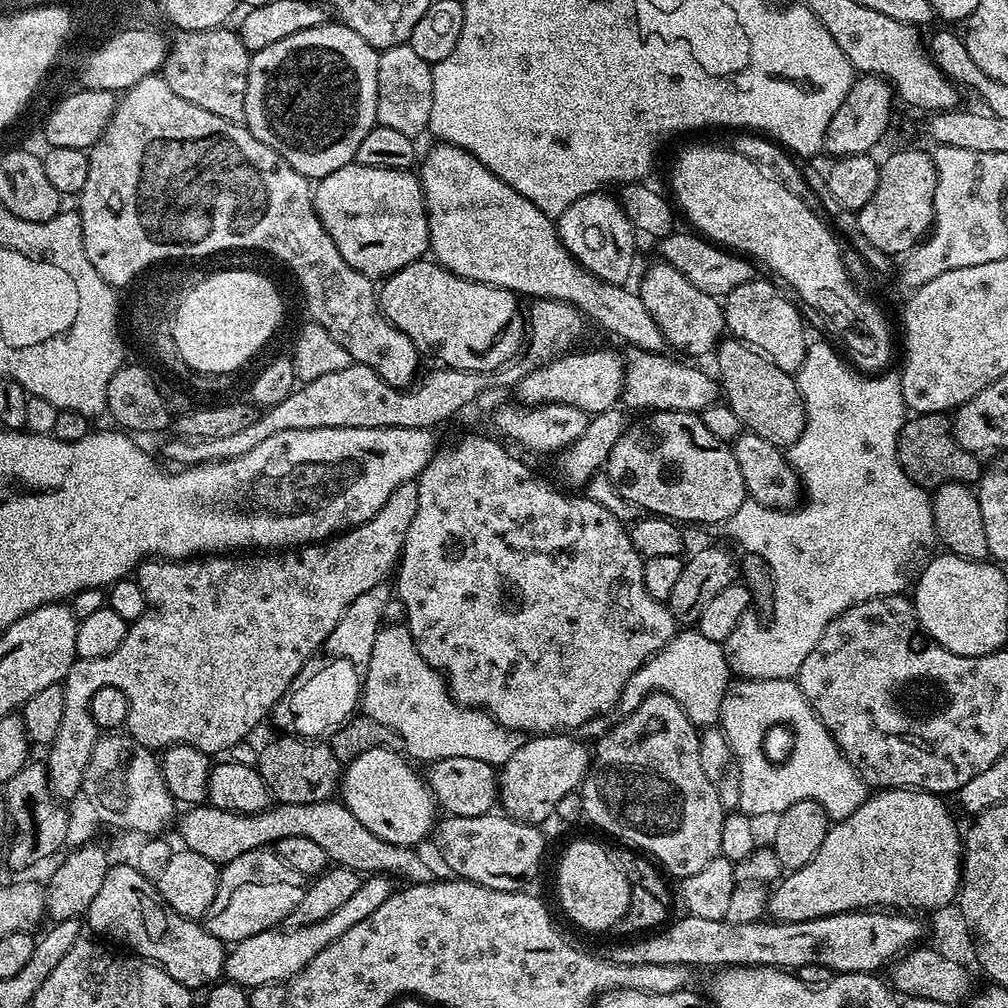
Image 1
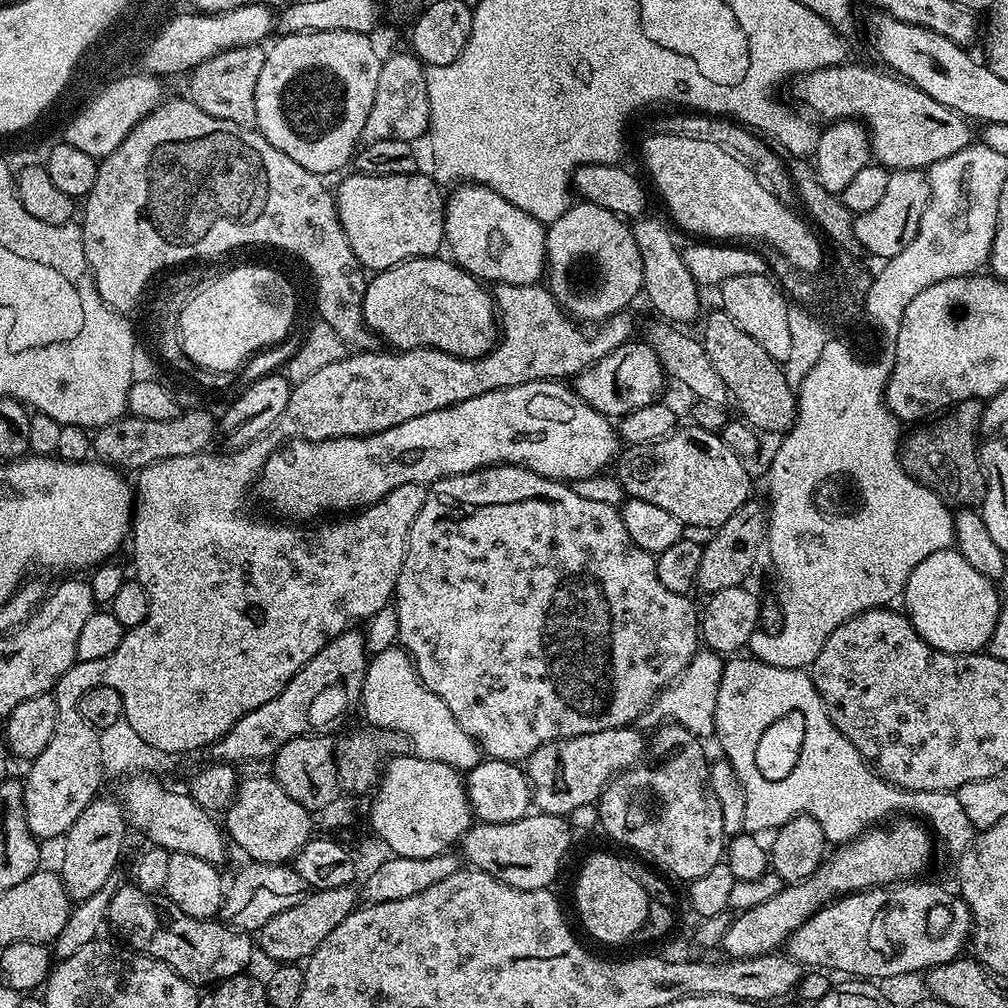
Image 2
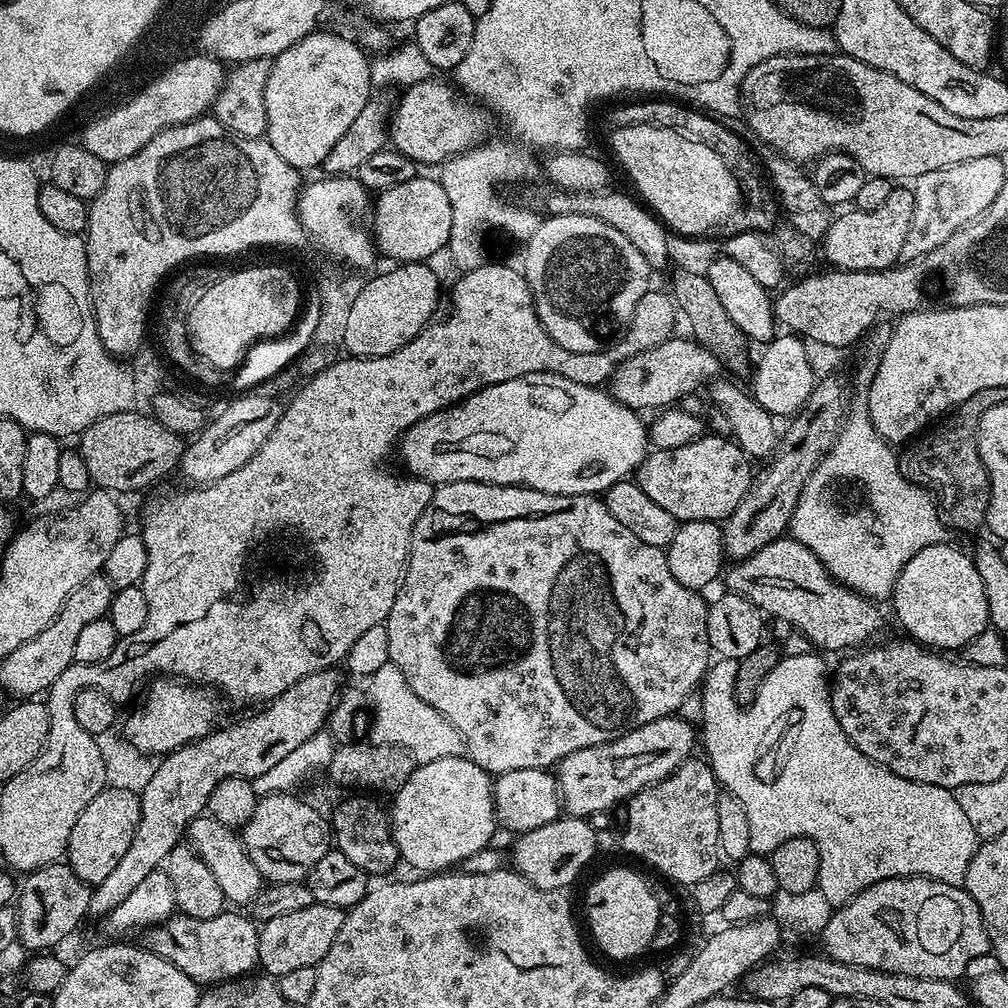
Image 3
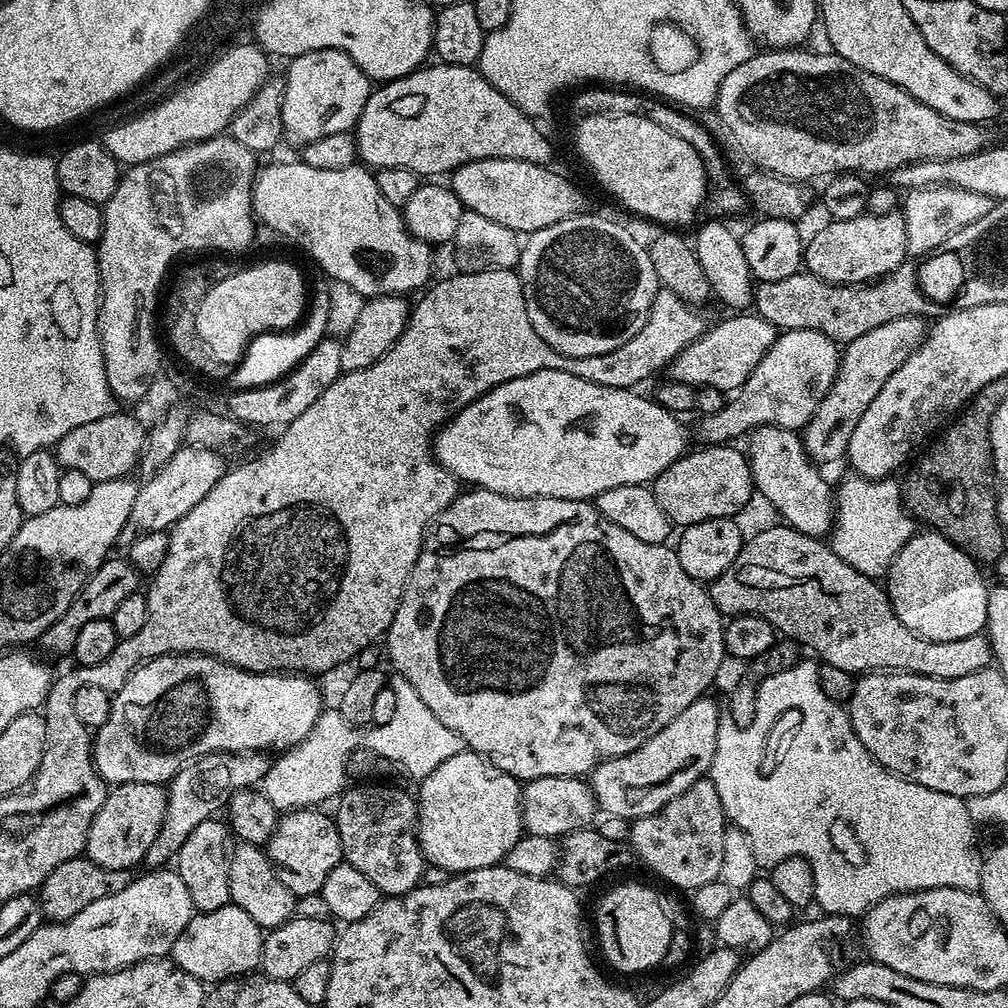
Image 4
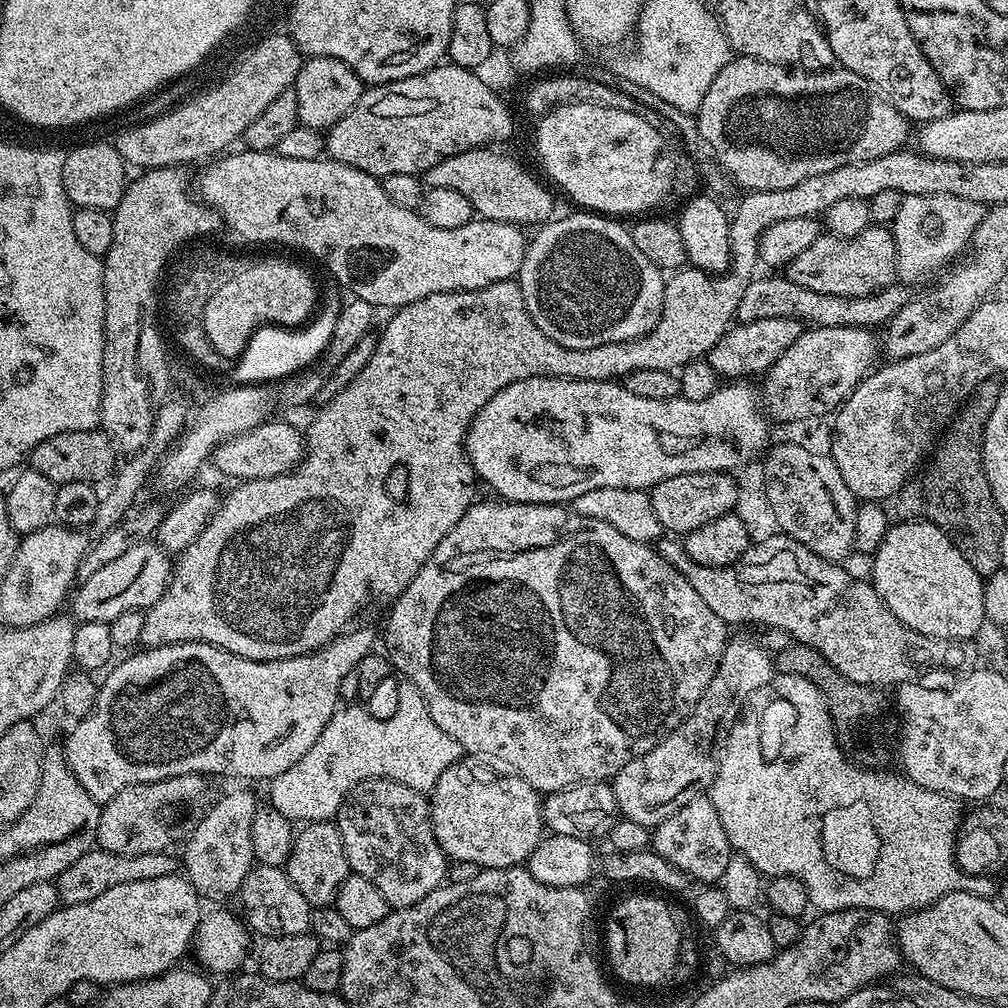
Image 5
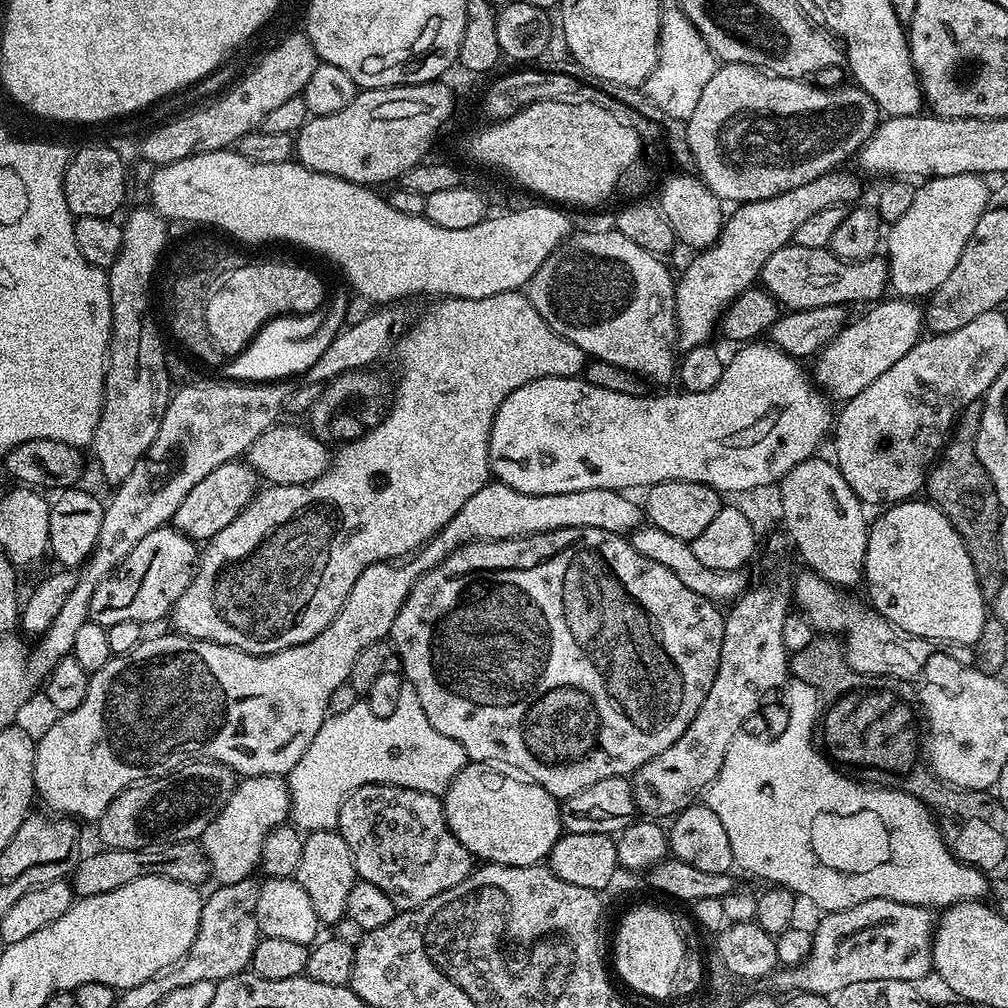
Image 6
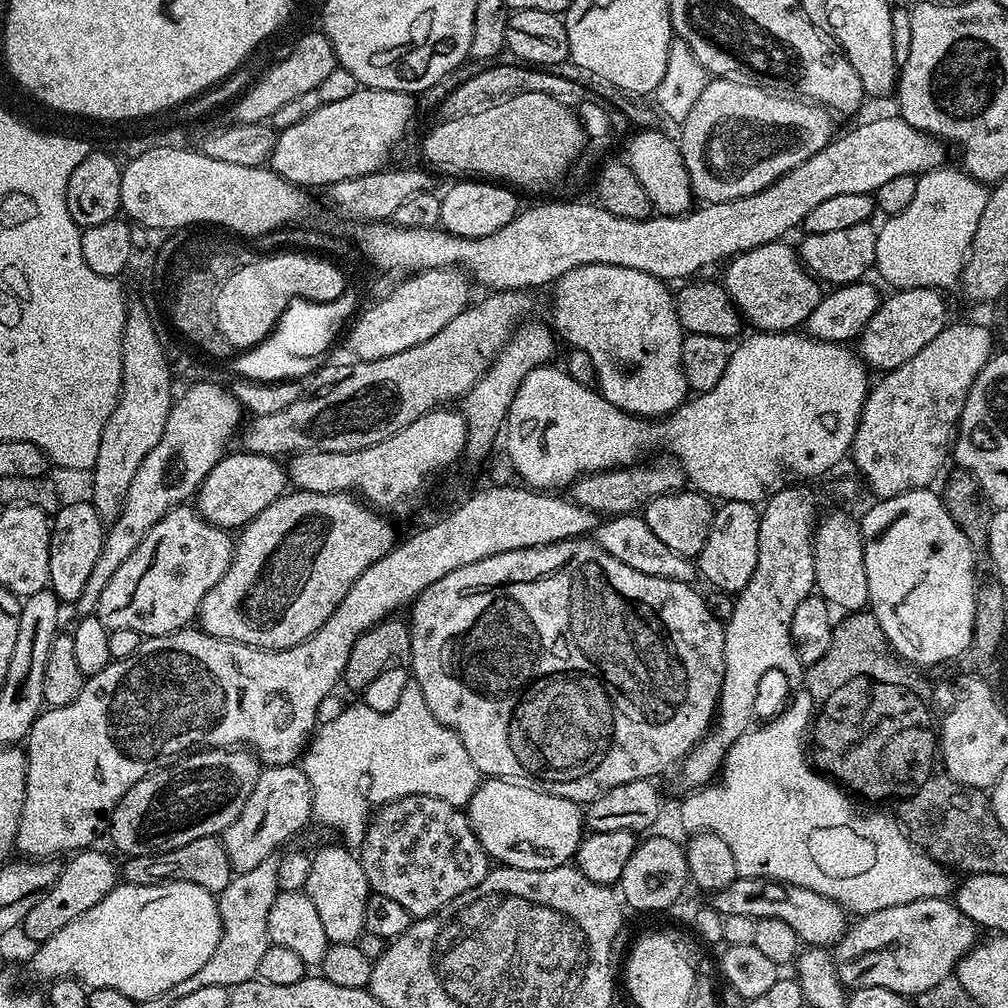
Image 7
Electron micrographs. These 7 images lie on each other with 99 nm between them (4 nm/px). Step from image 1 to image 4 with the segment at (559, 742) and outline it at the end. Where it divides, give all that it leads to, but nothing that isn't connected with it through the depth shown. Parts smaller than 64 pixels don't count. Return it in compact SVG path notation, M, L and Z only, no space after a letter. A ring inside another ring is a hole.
M701 698L686 706L686 710L682 710L674 722L662 726L658 734L642 742L642 746L630 754L604 760L592 769L590 787L596 795L601 813L618 814L631 822L639 816L649 816L651 812L656 812L666 802L682 795L694 782L705 779L712 767L722 715L722 708L708 699Z

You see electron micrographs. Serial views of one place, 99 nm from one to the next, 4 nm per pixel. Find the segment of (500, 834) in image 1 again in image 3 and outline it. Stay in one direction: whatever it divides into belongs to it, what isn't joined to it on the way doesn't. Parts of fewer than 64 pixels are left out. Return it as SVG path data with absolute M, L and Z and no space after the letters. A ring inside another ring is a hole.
M564 814L554 822L546 822L546 826L538 826L538 830L519 833L513 840L516 841L512 844L512 856L510 852L511 867L534 886L558 892L568 890L580 871L595 858L598 834L585 817Z

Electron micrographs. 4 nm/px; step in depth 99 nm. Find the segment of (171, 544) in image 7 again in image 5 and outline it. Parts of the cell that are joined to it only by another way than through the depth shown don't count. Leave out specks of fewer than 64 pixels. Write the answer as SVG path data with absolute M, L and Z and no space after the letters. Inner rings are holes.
M136 544L130 550L126 550L122 558L114 558L114 562L102 566L102 570L83 580L71 597L71 615L82 624L95 620L108 624L114 618L118 618L118 614L126 614L126 610L147 610L154 602L158 602L160 595L167 590L173 567L169 553L159 544Z

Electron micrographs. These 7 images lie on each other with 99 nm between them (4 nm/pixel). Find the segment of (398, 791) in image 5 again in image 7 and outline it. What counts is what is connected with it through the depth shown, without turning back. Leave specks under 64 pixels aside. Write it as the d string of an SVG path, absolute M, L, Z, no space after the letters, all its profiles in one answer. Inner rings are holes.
M407 796L373 811L358 849L372 892L394 898L414 918L434 914L446 902L474 890L490 871L490 857L478 842L463 807L433 796Z

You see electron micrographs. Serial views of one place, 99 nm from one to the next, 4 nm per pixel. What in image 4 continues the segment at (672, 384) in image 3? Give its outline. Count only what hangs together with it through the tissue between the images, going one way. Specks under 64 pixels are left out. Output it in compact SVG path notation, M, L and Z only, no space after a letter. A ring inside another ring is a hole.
M728 314L725 320L709 327L686 350L682 350L671 364L668 365L667 375L677 384L689 384L691 388L714 386L714 390L725 394L735 393L737 388L750 378L754 366L766 358L766 350L774 346L778 330L766 318L757 314Z

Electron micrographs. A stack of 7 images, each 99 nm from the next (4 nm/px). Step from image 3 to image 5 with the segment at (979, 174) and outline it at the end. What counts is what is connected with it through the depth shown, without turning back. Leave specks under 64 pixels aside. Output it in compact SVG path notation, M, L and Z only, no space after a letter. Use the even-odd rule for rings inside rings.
M953 196L904 197L902 210L898 210L898 218L890 225L896 243L897 277L924 276L943 264L951 265L961 255L959 252L969 247L974 230L980 225L985 211L985 205Z

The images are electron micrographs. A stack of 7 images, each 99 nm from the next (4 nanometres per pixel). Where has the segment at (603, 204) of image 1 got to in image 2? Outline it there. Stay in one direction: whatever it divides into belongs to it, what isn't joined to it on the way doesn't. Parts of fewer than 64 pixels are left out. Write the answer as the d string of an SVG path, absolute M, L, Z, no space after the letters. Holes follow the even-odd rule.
M576 202L565 210L562 218L547 225L546 231L548 234L546 287L573 320L577 322L606 321L617 312L625 311L629 307L627 304L636 295L638 297L641 295L644 279L642 278L642 258L638 254L638 242L634 238L631 227L621 217L610 210L602 210L602 206Z

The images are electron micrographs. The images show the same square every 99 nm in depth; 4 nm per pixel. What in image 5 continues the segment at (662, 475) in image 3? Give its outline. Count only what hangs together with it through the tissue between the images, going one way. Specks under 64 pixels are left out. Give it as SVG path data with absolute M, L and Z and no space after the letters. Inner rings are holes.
M683 472L658 482L650 495L654 514L658 514L665 533L687 534L698 530L698 526L706 526L706 522L714 522L714 518L729 515L736 507L739 490L737 477L727 472Z

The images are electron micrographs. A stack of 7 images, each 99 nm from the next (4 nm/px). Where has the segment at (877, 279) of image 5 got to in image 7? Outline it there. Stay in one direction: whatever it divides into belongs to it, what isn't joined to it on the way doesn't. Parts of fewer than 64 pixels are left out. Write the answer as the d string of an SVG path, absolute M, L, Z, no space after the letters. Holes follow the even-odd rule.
M779 239L769 244L763 244L752 248L749 252L741 252L740 255L731 257L723 265L725 268L722 283L725 291L728 292L728 298L735 304L741 317L749 325L753 324L753 329L756 332L791 332L799 329L801 326L807 325L810 314L822 299L821 281L817 280L805 268L804 261L800 259L799 251L793 245L791 248L790 245L784 243L788 242Z

